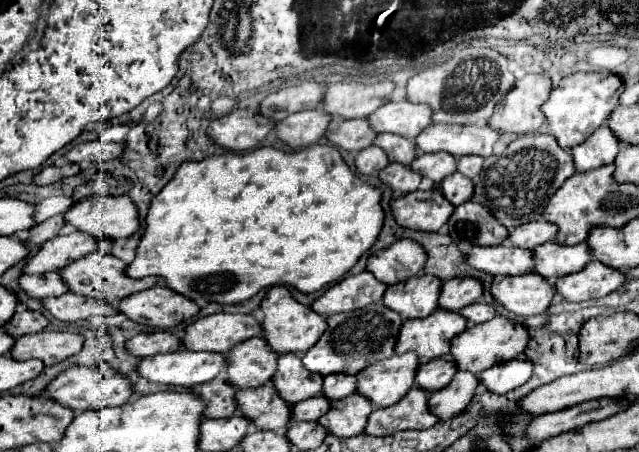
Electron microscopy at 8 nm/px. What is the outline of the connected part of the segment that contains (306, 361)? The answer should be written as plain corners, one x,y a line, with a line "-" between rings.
374,302
366,308
334,314
328,316
328,328
320,336
320,340
302,356
302,366
308,372
328,376
328,374
356,374
360,368
388,358
394,354
396,336
402,324
402,318
398,312
392,312
390,308
384,308
384,304

